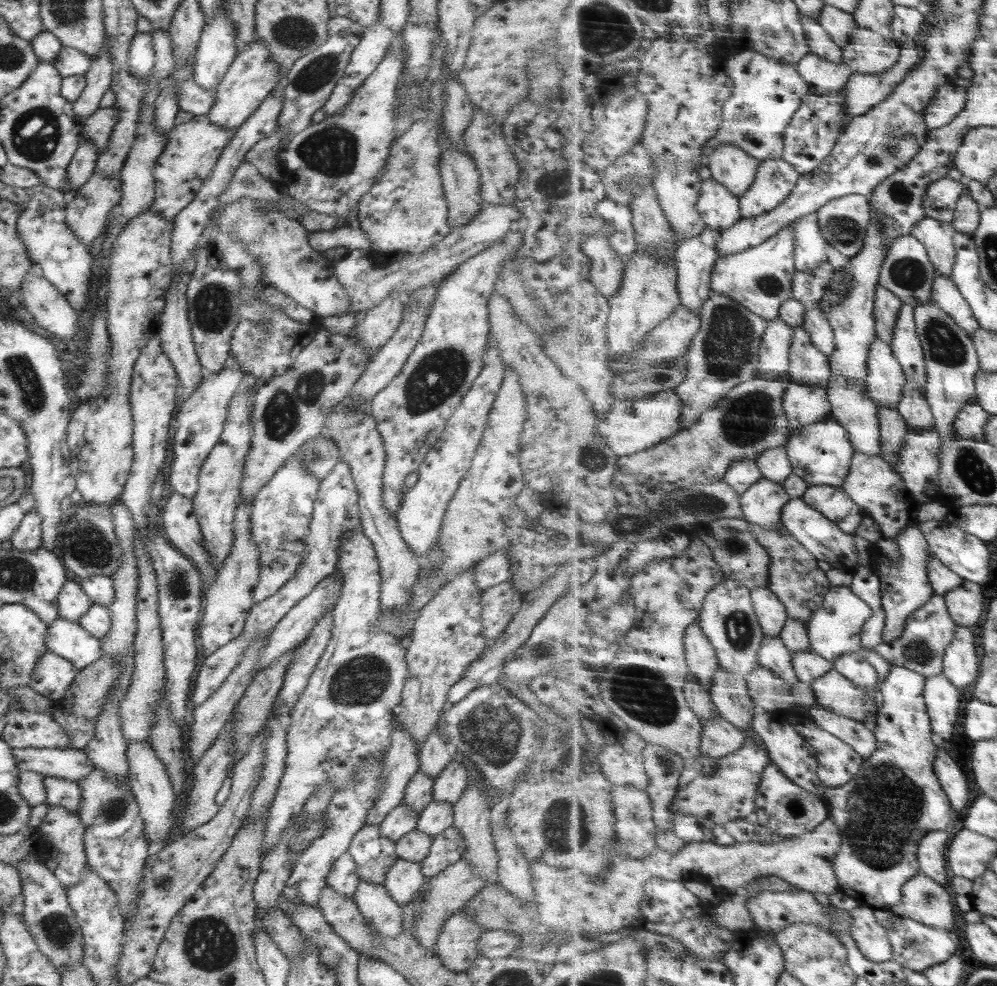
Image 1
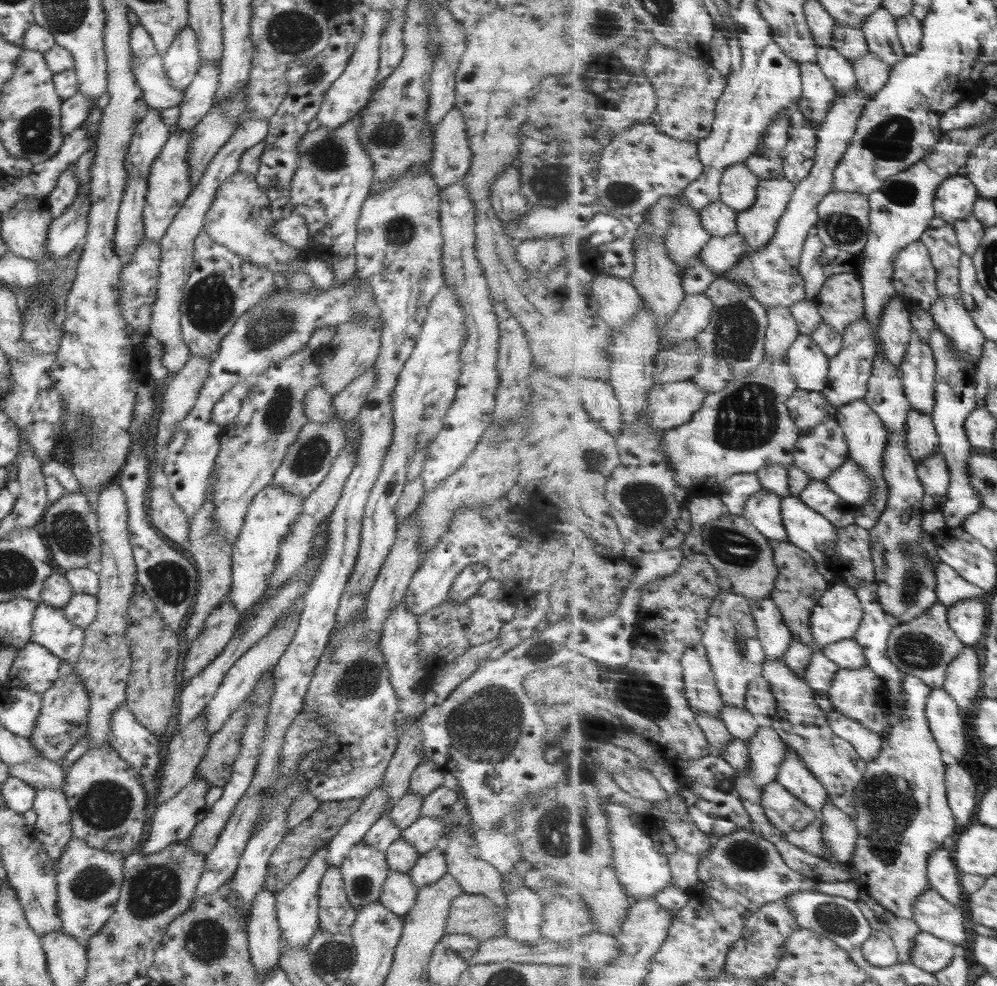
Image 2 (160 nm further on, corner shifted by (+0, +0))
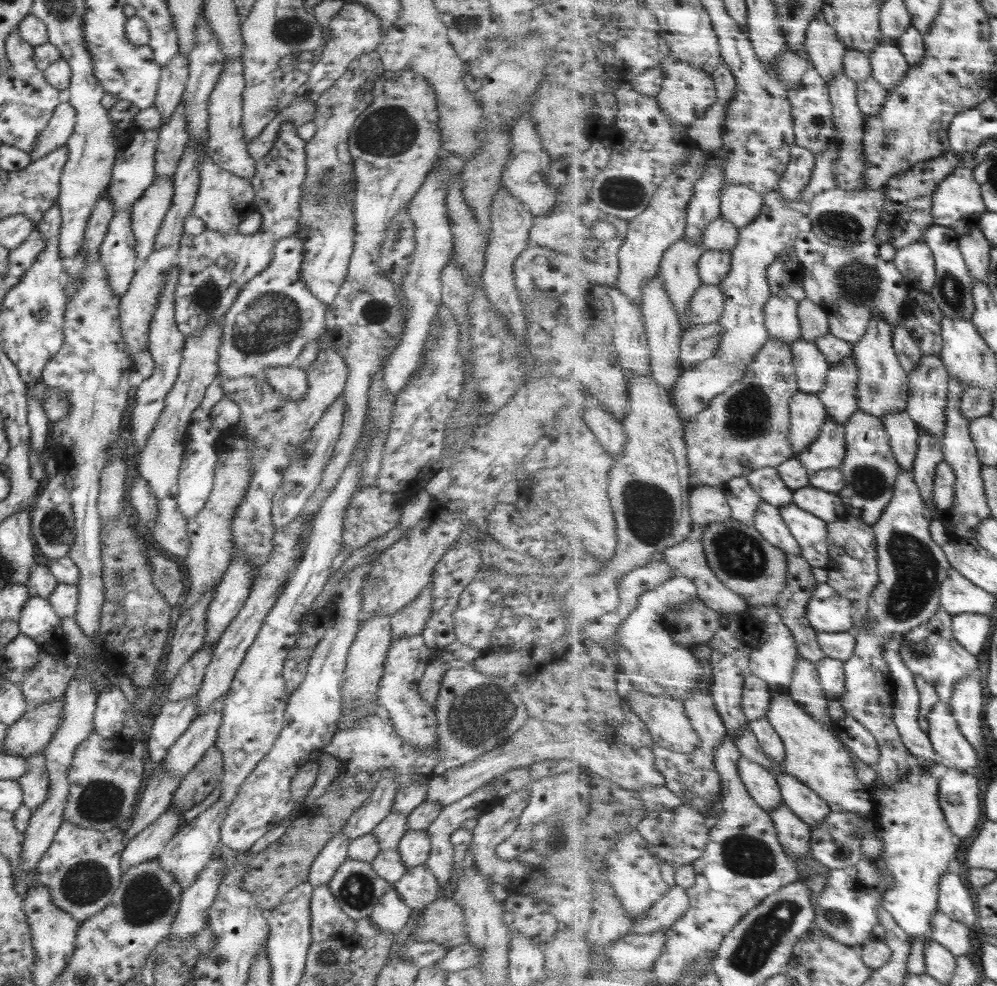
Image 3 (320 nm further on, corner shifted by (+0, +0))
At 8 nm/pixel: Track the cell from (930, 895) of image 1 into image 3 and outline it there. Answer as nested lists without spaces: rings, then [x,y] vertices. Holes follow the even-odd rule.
[[[939,910],[933,920],[934,933],[931,939],[948,947],[958,958],[972,951],[972,930],[967,924],[952,920],[952,917]]]

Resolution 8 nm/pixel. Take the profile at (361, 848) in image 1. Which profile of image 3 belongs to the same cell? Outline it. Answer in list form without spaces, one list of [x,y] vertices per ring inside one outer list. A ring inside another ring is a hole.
[[[346,859],[327,885],[338,906],[357,921],[369,916],[390,883],[376,874],[370,862]]]

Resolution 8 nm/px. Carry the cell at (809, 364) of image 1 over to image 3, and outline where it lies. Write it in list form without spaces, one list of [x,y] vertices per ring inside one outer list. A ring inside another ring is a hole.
[[[802,338],[792,346],[801,391],[818,394],[826,388],[831,362],[815,342]]]

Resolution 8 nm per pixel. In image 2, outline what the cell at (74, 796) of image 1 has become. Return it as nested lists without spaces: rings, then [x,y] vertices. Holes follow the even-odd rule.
[[[38,757],[27,763],[10,765],[9,776],[19,778],[35,789],[50,789],[62,791],[65,786],[66,771],[55,761]]]

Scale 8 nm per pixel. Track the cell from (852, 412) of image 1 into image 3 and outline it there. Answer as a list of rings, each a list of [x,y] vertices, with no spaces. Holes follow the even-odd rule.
[[[858,409],[846,424],[848,453],[841,470],[848,482],[839,496],[848,506],[850,516],[875,526],[887,512],[896,495],[900,465],[891,445],[891,436],[882,418]]]

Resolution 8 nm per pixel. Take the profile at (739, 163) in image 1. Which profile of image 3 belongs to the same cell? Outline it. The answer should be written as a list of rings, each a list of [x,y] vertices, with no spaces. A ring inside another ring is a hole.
[[[728,184],[723,189],[723,217],[736,226],[750,226],[763,212],[766,198],[748,184]]]

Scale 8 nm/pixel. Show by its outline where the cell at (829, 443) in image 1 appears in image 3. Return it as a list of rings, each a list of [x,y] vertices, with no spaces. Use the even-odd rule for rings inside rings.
[[[830,418],[818,440],[802,451],[798,459],[810,473],[816,473],[830,468],[841,468],[847,453],[847,428]]]

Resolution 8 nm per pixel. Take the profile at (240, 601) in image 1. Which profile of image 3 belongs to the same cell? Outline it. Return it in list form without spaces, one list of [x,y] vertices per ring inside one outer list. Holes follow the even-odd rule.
[[[216,644],[201,646],[190,660],[180,668],[176,678],[171,682],[168,700],[176,702],[184,700],[199,692],[207,664],[212,660],[212,651]]]

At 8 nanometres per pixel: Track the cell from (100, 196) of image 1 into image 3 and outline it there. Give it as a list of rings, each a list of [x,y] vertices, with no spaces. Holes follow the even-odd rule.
[[[34,230],[22,244],[9,250],[8,270],[4,277],[10,286],[14,286],[21,279],[25,270],[38,260],[38,254],[42,254],[41,250],[46,243],[45,236],[42,236],[38,230]]]

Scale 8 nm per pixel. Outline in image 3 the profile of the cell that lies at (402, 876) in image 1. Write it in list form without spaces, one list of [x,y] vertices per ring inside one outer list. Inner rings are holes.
[[[390,883],[389,889],[374,905],[369,919],[380,931],[397,936],[410,920],[412,913],[413,910],[399,897],[399,892],[396,892],[393,883]]]

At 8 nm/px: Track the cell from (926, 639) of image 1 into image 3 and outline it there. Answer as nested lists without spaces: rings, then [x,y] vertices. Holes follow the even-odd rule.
[[[942,608],[919,628],[902,636],[901,653],[906,664],[915,672],[934,683],[944,702],[952,702],[957,686],[980,668],[978,658],[956,638],[955,617]]]

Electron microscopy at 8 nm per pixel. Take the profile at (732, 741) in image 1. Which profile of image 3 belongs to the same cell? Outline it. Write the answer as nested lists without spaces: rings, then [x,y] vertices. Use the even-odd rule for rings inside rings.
[[[743,756],[740,761],[740,774],[760,806],[769,813],[785,803],[778,777],[751,758]]]

